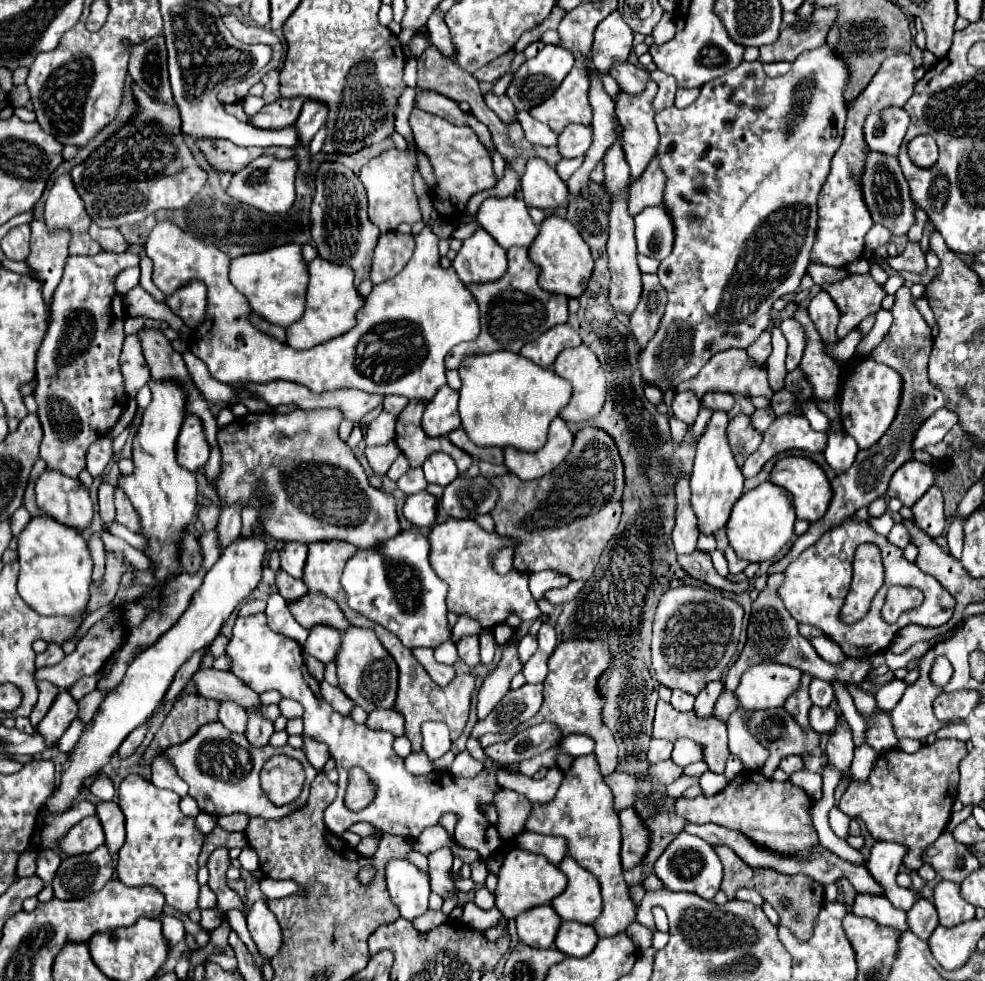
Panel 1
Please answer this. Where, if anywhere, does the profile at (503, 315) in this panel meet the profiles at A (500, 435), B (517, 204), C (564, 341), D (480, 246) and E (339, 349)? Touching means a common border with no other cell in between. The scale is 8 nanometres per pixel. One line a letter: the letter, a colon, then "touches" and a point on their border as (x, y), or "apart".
A: touches (486, 353)
B: touches (517, 246)
C: touches (540, 335)
D: touches (492, 280)
E: touches (479, 326)

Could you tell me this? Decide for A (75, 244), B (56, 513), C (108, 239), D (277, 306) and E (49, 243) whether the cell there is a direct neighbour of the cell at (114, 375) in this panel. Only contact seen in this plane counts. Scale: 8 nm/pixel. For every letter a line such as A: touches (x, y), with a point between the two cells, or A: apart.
A: touches (85, 254)
B: touches (63, 474)
C: touches (114, 251)
D: apart
E: touches (59, 282)

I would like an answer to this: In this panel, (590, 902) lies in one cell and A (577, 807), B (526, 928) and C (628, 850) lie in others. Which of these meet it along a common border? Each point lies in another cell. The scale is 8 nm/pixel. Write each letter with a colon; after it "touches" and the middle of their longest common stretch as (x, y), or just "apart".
A: touches (597, 881)
B: touches (555, 911)
C: apart

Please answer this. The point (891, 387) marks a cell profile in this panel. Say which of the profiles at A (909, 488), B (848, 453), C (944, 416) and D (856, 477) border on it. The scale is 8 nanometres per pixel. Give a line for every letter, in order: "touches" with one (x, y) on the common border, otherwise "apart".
A: apart
B: touches (852, 438)
C: apart
D: touches (897, 400)

